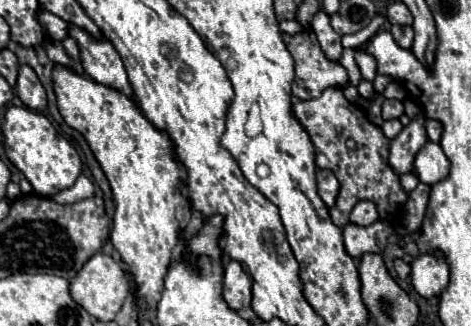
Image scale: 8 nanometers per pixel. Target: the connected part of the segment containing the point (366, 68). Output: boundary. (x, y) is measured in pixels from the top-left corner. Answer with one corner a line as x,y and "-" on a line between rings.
357,49
357,53
355,53
355,61
357,61
359,69
361,69
363,79
373,81
373,79
375,79
375,69
377,69
377,61
375,61
375,57
369,55
369,53
365,53
365,51
361,51
361,49

